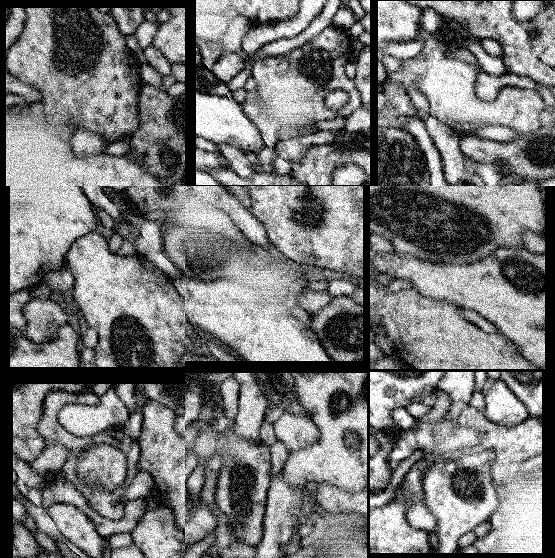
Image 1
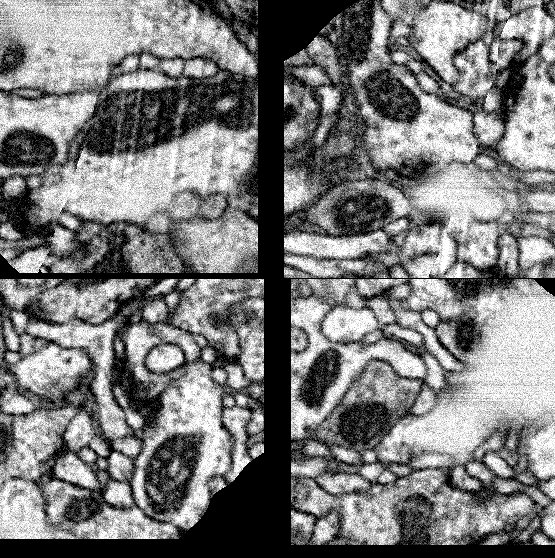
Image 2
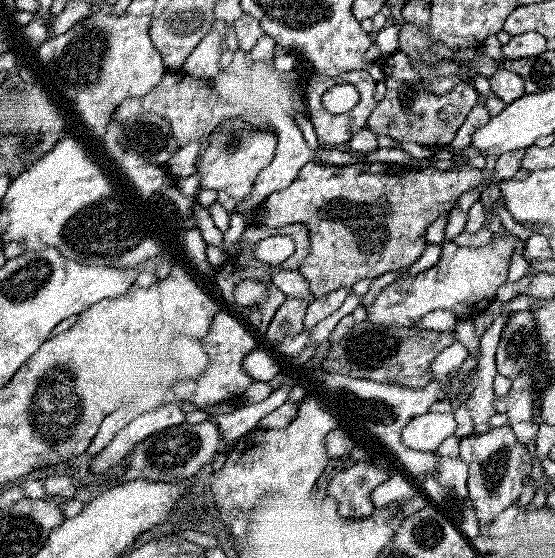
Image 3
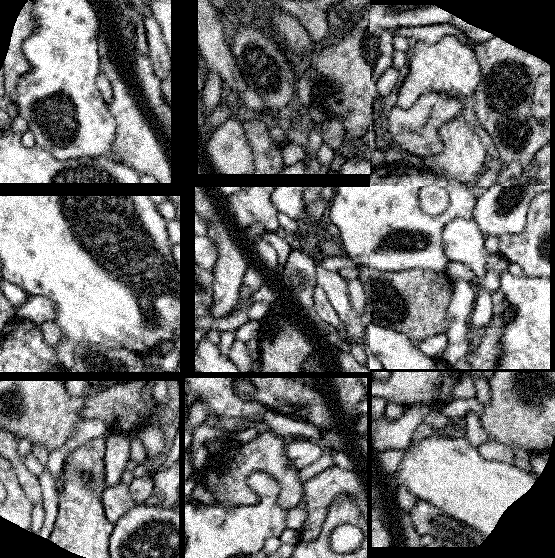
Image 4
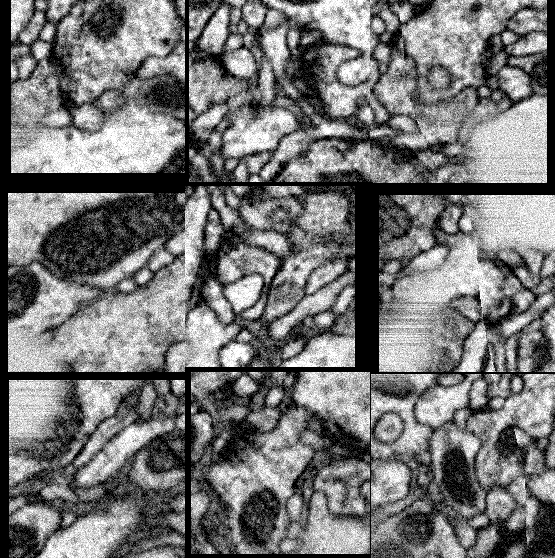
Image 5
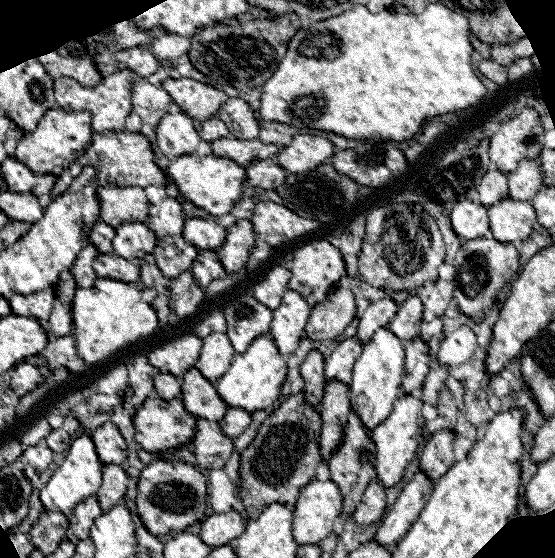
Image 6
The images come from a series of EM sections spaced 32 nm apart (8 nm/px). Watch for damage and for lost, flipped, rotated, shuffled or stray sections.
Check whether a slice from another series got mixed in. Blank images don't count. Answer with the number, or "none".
6

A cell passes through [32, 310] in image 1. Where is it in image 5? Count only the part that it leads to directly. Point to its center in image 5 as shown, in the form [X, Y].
[341, 480]

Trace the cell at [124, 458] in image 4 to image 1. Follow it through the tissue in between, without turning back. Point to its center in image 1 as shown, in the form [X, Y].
[501, 407]

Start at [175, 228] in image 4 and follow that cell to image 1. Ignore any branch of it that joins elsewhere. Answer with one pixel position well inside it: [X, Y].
[378, 244]

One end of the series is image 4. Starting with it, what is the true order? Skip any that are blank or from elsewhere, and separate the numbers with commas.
4, 5, 2, 3, 1

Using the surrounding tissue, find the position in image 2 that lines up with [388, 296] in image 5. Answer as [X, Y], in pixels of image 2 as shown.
[367, 454]

